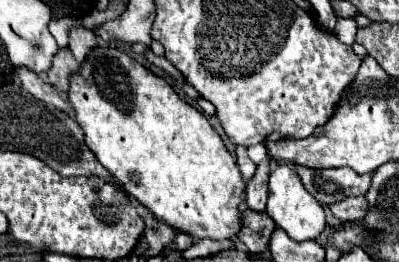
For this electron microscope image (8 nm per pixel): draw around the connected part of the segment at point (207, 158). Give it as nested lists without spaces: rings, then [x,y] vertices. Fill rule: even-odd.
[[[97,46],[69,78],[67,100],[85,132],[85,144],[133,200],[193,238],[235,238],[241,228],[245,180],[215,128],[199,110],[181,100],[165,78],[147,70],[121,48]]]

